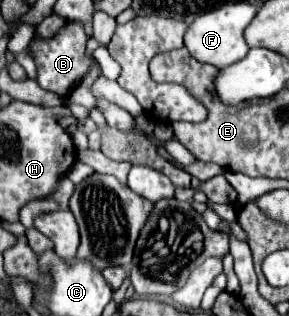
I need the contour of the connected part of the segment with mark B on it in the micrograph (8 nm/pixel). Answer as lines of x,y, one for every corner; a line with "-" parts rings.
68,21
50,39
38,39
34,35
34,39
30,43
30,49
32,49
32,57
34,57
34,63
36,63
36,71
38,71
36,83
42,89
52,91
52,93
56,93
60,97
66,97
76,87
80,87
84,77
90,73
92,65
96,63
96,59
86,53
86,41
88,41
88,35
84,33
84,27
82,27
80,21

